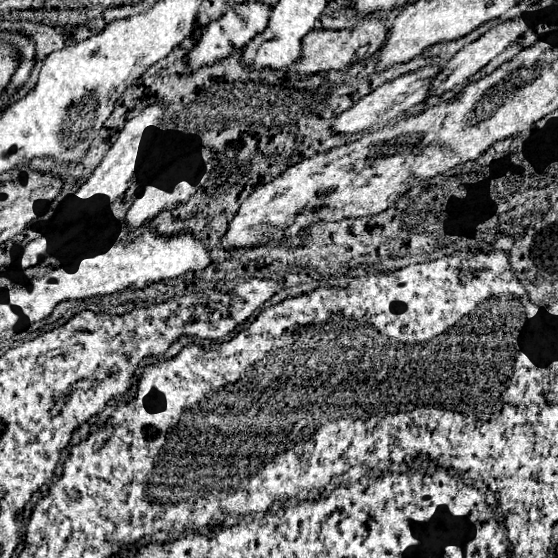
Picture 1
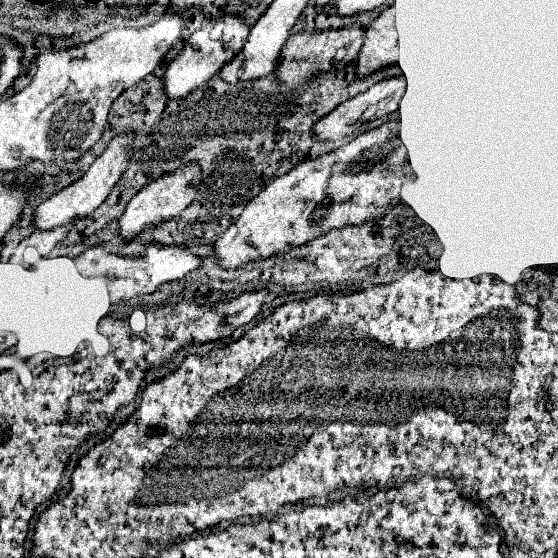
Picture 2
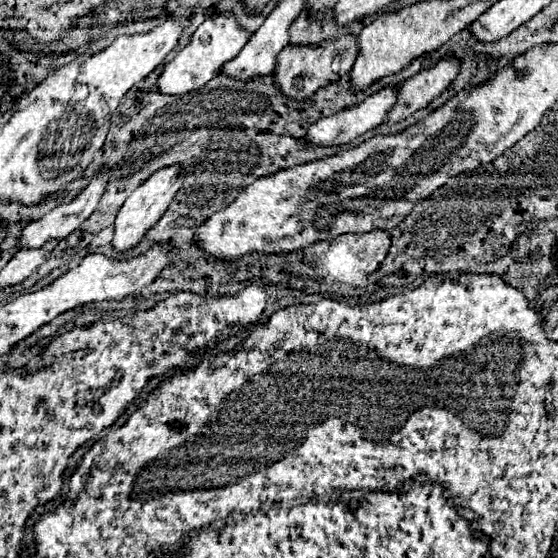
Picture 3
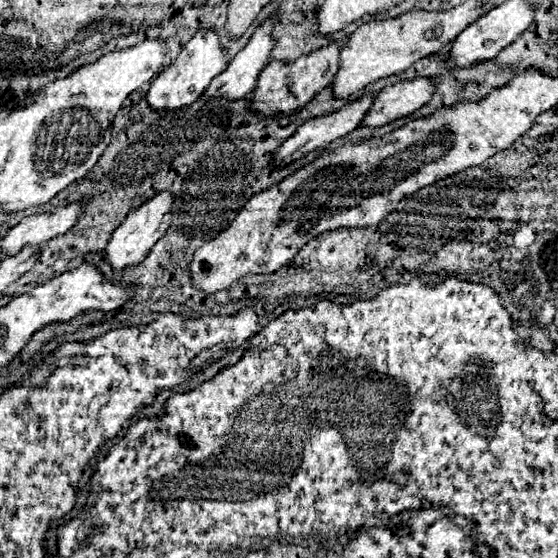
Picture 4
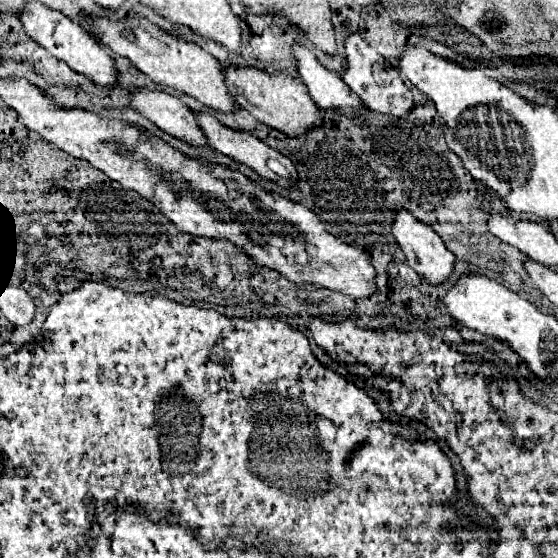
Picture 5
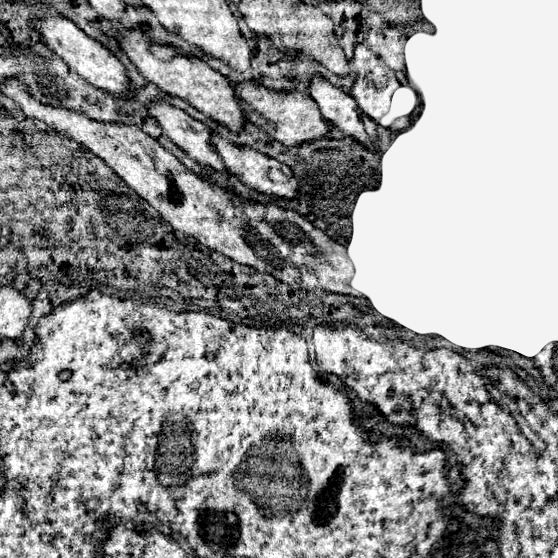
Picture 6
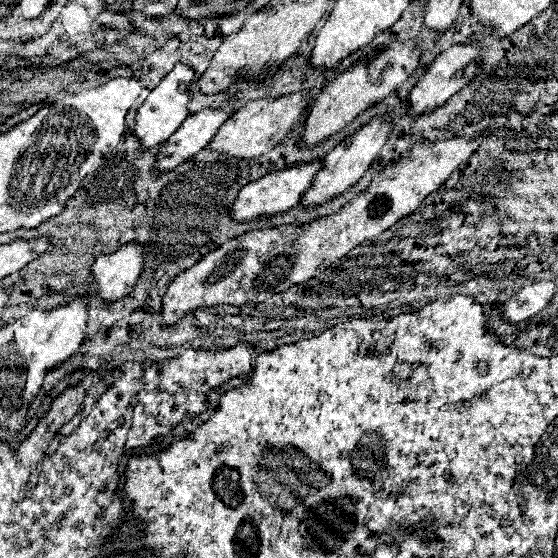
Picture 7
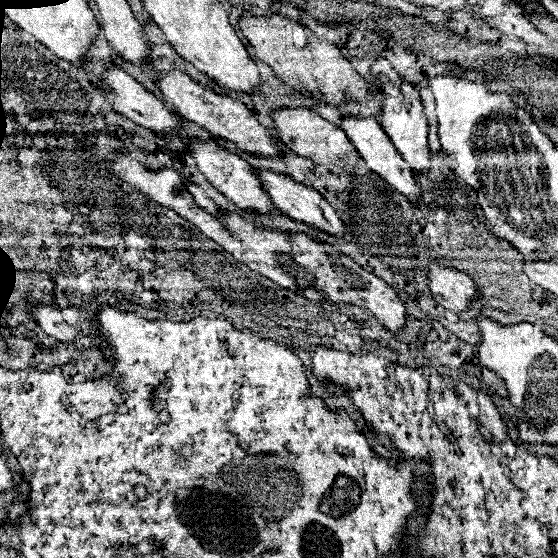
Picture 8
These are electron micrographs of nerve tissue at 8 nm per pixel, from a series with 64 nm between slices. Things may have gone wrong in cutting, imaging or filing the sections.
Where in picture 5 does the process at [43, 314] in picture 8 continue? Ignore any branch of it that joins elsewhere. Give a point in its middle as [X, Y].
[15, 304]

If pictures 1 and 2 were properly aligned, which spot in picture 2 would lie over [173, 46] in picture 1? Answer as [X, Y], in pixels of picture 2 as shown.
[163, 54]

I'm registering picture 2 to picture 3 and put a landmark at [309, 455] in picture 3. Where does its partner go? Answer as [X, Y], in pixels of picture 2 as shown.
[314, 463]

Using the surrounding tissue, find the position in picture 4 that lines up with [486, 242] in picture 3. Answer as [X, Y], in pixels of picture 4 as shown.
[469, 242]

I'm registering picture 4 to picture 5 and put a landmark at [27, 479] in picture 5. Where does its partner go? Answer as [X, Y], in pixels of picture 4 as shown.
[531, 485]

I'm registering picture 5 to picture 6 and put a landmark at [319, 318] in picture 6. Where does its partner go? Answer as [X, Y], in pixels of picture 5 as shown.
[322, 320]

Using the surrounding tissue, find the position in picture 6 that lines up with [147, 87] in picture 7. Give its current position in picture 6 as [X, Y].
[403, 77]

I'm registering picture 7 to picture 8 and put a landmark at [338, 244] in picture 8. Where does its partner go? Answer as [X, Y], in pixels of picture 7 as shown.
[221, 245]

